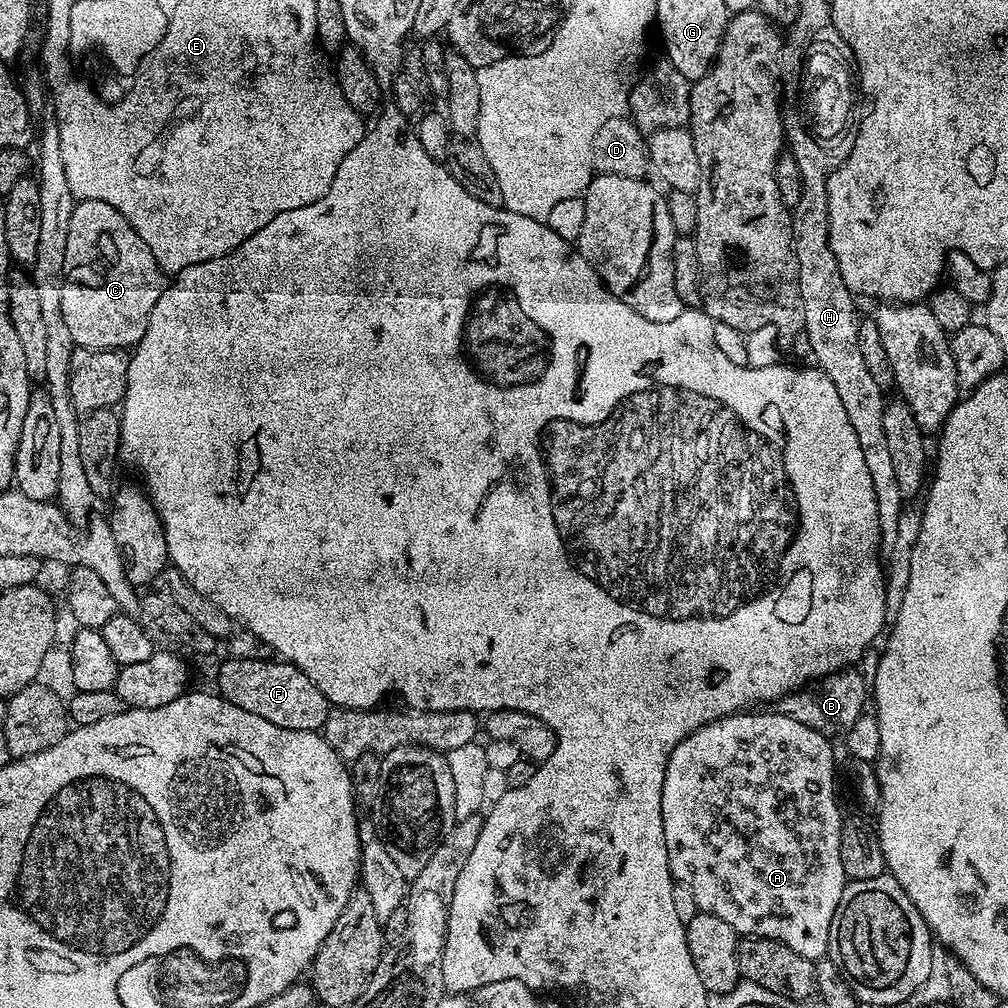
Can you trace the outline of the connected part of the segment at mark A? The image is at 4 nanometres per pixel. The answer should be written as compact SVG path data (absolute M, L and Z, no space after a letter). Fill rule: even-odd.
M741 710L735 716L724 716L721 720L694 730L682 738L678 746L674 746L666 766L666 778L662 782L662 830L666 838L668 865L673 881L686 885L690 894L694 894L697 909L718 914L722 922L730 922L737 937L761 936L777 940L790 946L794 954L802 954L802 958L815 962L828 956L830 926L834 922L834 910L838 910L838 902L846 883L840 849L842 811L840 812L840 804L836 801L836 756L832 753L833 741L818 734L818 730L810 730L810 726L802 726L802 722L793 716L775 710L760 711L764 710Z

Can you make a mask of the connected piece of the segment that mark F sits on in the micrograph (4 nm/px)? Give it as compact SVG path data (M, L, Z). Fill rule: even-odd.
M279 658L270 660L234 660L225 659L220 673L216 676L219 695L229 700L234 706L242 706L242 710L250 710L250 714L258 714L258 718L266 718L266 722L274 722L274 726L286 726L286 730L310 730L320 732L323 729L330 711L330 705L322 690L302 674L294 665Z

